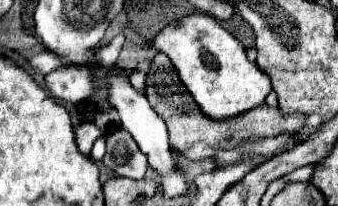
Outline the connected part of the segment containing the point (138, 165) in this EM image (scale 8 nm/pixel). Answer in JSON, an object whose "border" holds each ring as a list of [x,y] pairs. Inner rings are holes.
{"border":[[[117,129],[107,133],[107,153],[103,157],[107,169],[117,173],[119,177],[143,179],[147,173],[147,157],[139,151],[137,143],[125,129]]]}

